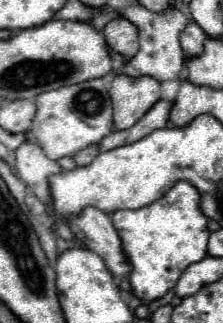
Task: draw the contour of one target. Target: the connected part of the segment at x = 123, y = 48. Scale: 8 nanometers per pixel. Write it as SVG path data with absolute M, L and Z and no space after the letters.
M124 17L112 19L104 27L102 33L106 37L108 47L114 49L116 53L120 53L124 57L124 61L130 61L138 53L138 31L128 19L124 19Z

